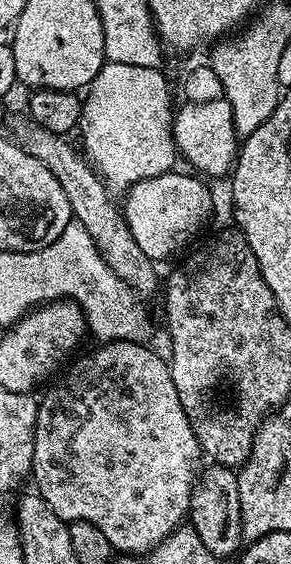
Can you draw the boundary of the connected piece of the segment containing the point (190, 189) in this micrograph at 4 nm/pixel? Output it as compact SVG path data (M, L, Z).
M177 171L141 179L126 191L125 204L121 206L139 250L154 262L165 260L185 247L200 232L213 210L213 198L205 182L196 175Z

